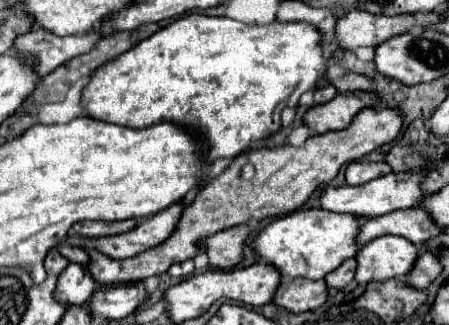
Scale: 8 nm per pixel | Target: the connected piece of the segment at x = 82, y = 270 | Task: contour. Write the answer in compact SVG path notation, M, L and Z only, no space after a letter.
M70 263L58 277L56 285L56 299L66 305L82 305L86 303L92 293L98 289L92 275L84 265Z

